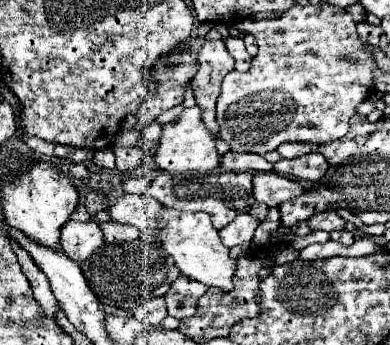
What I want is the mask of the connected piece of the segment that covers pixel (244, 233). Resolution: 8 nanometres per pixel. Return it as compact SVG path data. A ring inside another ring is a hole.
M251 213L237 215L227 227L223 227L219 231L221 241L227 247L235 247L235 245L241 245L241 243L249 243L253 239L253 233L255 233L257 225L259 225L259 217L253 217Z

